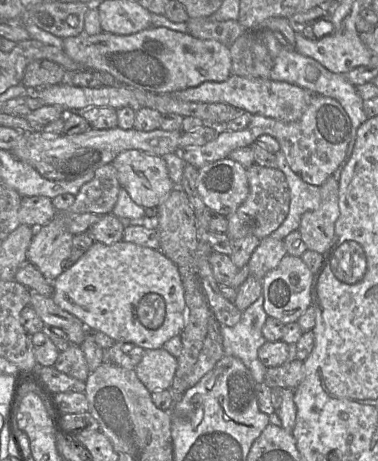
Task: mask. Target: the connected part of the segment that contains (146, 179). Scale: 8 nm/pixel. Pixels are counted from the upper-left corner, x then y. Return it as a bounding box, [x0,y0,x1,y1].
[112,150,175,208]

